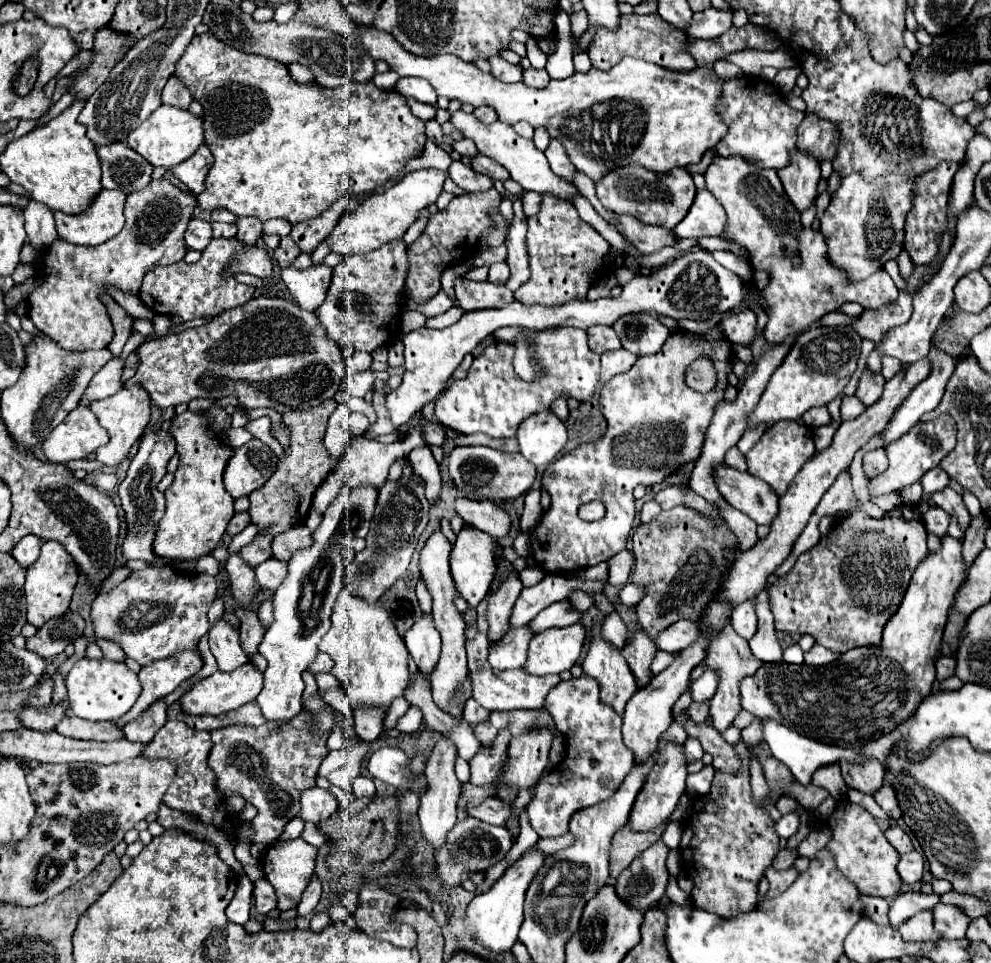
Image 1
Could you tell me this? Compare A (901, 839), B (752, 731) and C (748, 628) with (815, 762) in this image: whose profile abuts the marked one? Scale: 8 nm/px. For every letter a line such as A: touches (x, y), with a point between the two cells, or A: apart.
A: apart
B: touches (760, 730)
C: apart

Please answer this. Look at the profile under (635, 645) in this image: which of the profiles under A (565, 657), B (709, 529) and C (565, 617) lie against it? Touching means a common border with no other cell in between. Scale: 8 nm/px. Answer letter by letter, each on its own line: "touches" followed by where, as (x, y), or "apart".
A: apart
B: touches (646, 632)
C: apart

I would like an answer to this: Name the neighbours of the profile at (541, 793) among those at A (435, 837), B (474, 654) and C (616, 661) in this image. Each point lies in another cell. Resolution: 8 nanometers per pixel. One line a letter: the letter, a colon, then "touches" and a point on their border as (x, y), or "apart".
A: apart
B: touches (548, 693)
C: touches (600, 694)

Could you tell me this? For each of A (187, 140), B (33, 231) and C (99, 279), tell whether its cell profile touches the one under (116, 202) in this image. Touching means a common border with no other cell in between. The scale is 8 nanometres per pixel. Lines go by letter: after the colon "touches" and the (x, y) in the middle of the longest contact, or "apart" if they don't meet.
A: apart
B: touches (54, 224)
C: touches (106, 239)

